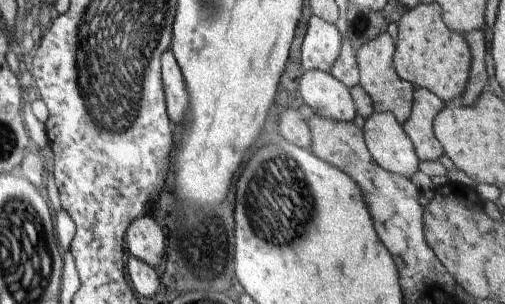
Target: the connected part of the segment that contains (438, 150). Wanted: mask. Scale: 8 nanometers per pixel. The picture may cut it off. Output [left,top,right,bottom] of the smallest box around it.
[401,88,445,160]

